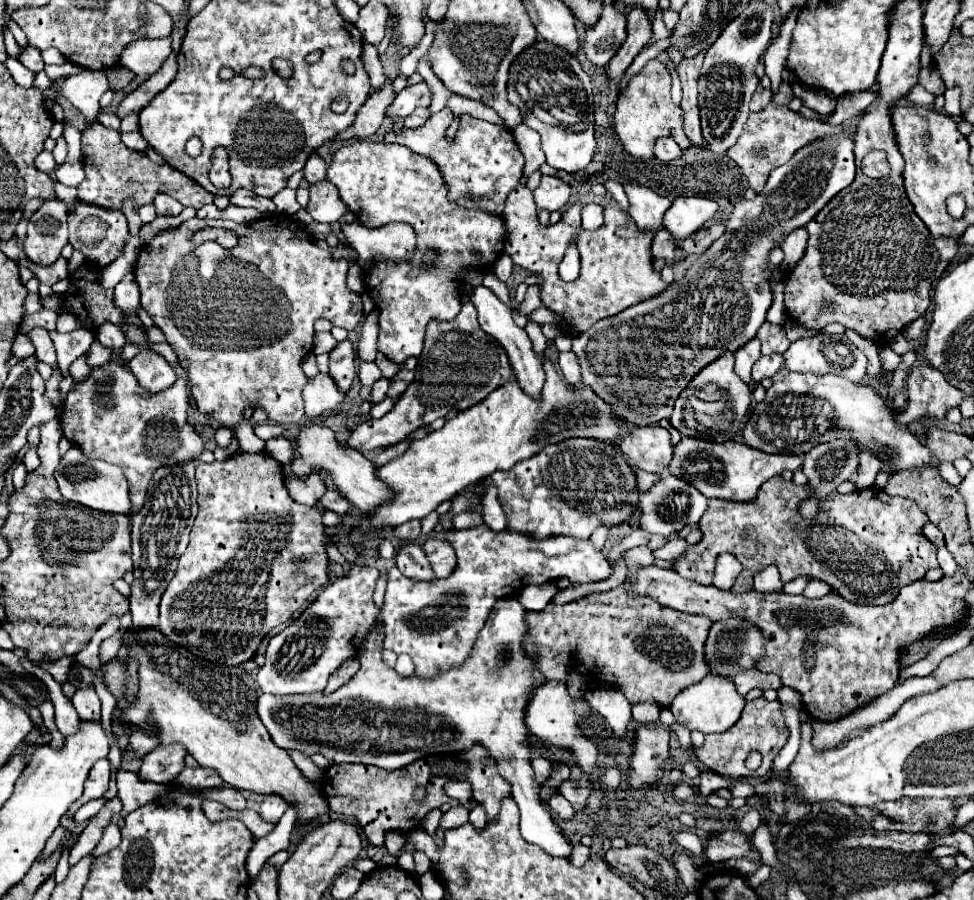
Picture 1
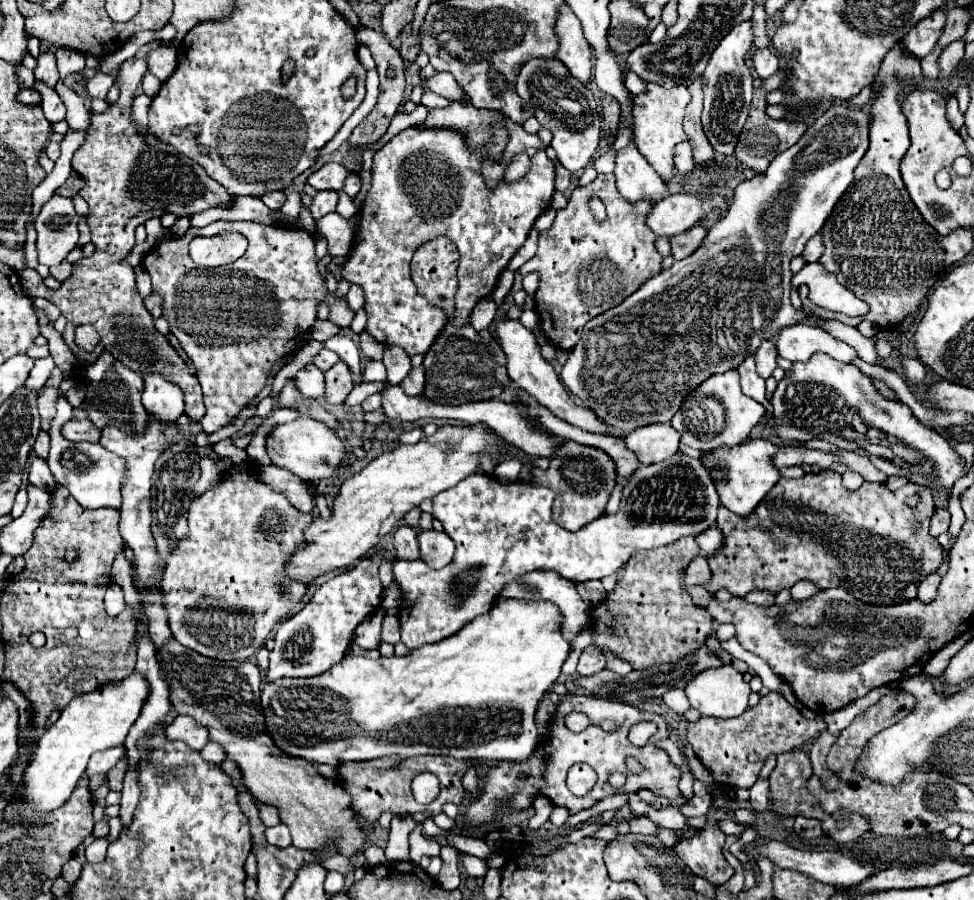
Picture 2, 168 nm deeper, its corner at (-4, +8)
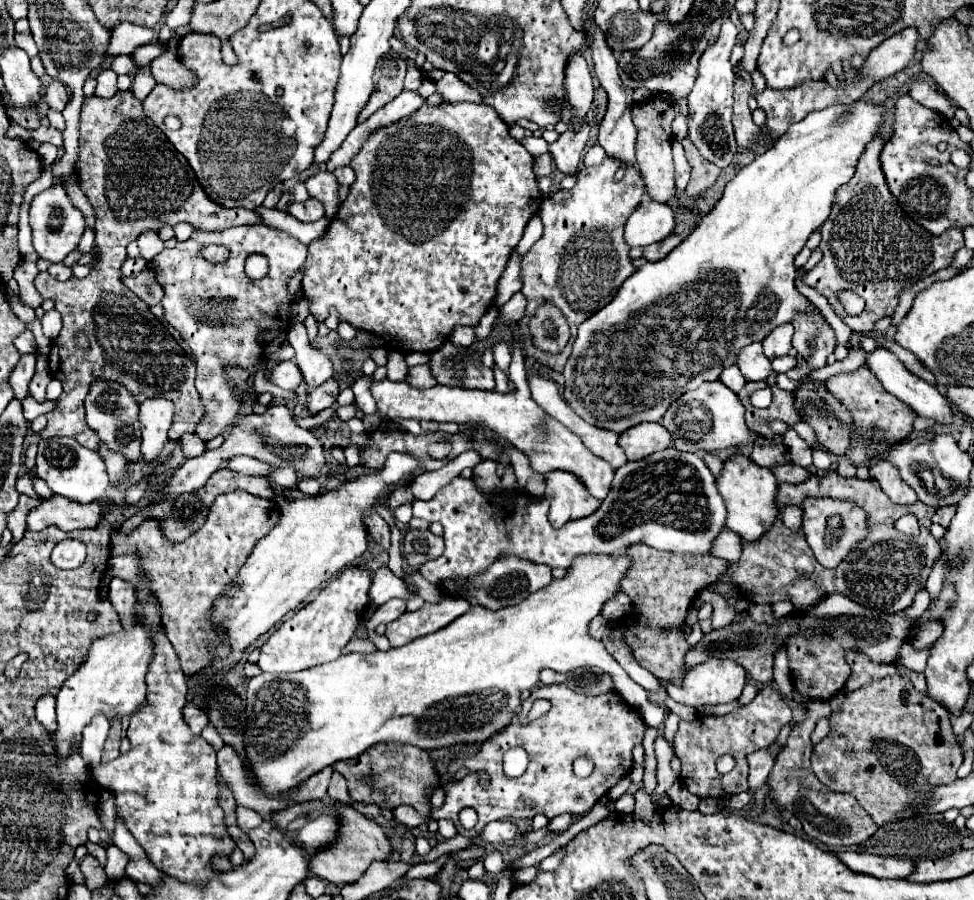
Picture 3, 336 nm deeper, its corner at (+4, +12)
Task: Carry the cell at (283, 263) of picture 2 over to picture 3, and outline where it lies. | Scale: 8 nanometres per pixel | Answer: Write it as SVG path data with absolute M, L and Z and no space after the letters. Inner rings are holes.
M258 224L258 228L228 228L226 232L214 232L214 236L210 236L210 232L194 232L194 236L186 242L176 244L170 250L164 250L156 260L156 280L160 282L160 286L164 288L164 298L162 298L162 306L164 306L164 318L170 326L174 326L184 342L192 348L194 360L196 360L196 390L200 392L200 398L204 402L206 408L206 416L202 420L202 424L198 424L196 434L208 442L214 436L218 436L226 426L230 426L236 418L236 412L240 408L240 402L246 400L248 396L236 396L236 390L232 386L226 384L224 380L224 366L240 366L244 370L250 372L250 384L254 380L254 366L258 364L258 360L262 358L262 346L258 344L258 336L264 330L272 330L272 328L288 328L290 324L290 300L288 300L288 290L286 290L286 280L296 274L304 260L306 260L306 244L302 244L300 240L292 238L286 232L274 230L270 226ZM206 244L222 244L230 250L230 256L216 264L216 262L208 262L202 258L202 248ZM258 252L262 256L268 258L270 262L270 272L266 278L262 280L250 280L244 274L244 262L246 256Z

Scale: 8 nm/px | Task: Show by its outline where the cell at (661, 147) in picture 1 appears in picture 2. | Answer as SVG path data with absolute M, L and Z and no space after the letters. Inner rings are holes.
M680 142L680 144L674 148L674 164L676 164L676 170L678 170L680 174L692 172L694 160L692 160L692 152L690 152L690 142Z

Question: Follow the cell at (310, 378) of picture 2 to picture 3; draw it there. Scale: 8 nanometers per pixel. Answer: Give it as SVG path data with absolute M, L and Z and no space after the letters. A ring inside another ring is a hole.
M286 360L272 368L268 380L284 390L296 390L302 384L302 372L298 370L298 366L292 360Z

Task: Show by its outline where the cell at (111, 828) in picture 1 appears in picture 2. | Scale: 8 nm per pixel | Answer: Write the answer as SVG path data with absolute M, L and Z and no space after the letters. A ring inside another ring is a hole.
M108 836L96 838L96 840L86 848L86 860L88 860L88 862L102 862L104 856L106 856L106 848L108 848Z

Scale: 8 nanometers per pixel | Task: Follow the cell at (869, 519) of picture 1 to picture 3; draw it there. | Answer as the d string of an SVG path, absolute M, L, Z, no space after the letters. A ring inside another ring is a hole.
M826 472L824 476L810 476L806 482L792 486L780 484L778 486L778 508L786 504L802 506L806 496L830 496L830 498L848 498L862 506L868 514L868 538L858 550L850 552L850 556L836 568L828 570L814 560L806 538L800 532L794 532L782 524L778 518L772 530L754 544L742 544L742 558L738 564L730 564L730 572L722 576L720 582L732 582L740 594L748 602L756 604L774 604L780 600L790 600L796 610L812 608L818 600L828 594L844 594L860 606L866 608L880 608L886 614L896 614L910 608L916 592L924 590L926 580L932 572L932 566L940 560L942 550L936 538L930 538L930 524L934 516L934 508L922 502L912 506L898 506L894 504L880 488L876 480L860 480L860 478L844 478L838 472ZM914 514L920 524L918 538L904 538L896 528L894 522L904 516Z

